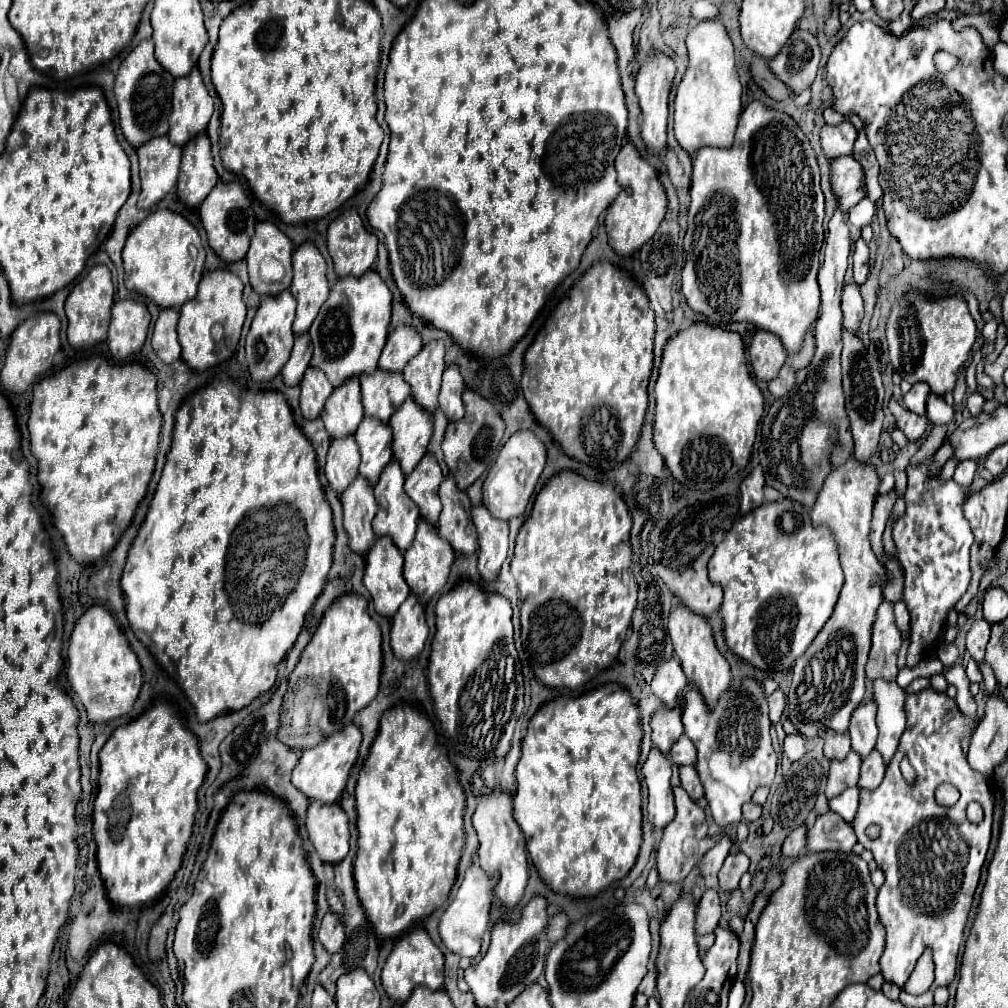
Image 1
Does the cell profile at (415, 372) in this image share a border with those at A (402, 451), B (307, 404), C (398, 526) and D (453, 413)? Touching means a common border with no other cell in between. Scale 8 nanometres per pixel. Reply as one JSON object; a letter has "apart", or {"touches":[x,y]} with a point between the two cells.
{"A":{"touches":[420,405]},"B":"apart","C":"apart","D":{"touches":[440,387]}}

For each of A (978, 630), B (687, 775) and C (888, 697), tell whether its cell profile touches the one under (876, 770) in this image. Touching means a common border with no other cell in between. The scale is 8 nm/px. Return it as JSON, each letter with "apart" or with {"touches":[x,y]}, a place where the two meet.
{"A":"apart","B":"apart","C":{"touches":[881,756]}}

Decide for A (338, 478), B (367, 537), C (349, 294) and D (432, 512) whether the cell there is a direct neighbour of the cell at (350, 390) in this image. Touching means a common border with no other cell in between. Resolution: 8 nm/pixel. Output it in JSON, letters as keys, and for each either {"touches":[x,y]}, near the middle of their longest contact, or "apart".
{"A":{"touches":[342,437]},"B":"apart","C":{"touches":[346,381]},"D":"apart"}

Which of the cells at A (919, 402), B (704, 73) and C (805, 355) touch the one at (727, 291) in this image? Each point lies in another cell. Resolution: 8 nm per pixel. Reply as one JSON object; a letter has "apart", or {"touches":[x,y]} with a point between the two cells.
{"A":"apart","B":{"touches":[723,147]},"C":{"touches":[801,344]}}

